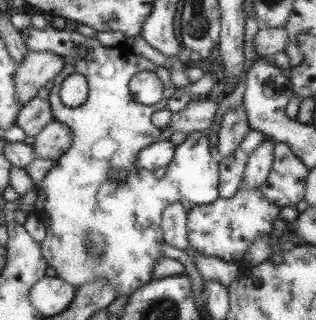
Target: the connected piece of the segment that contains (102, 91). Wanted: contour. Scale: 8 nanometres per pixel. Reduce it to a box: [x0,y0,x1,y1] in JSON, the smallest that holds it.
[20,24,218,297]

